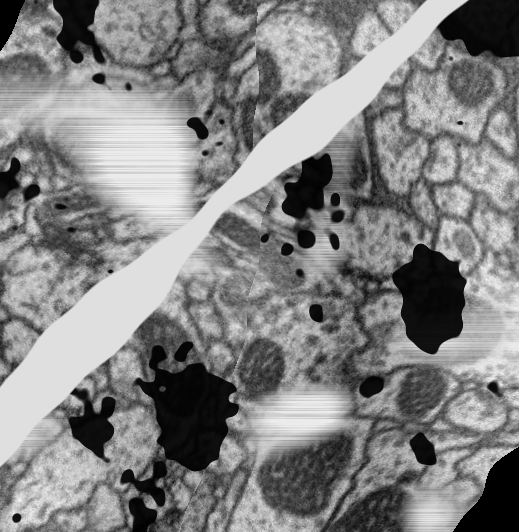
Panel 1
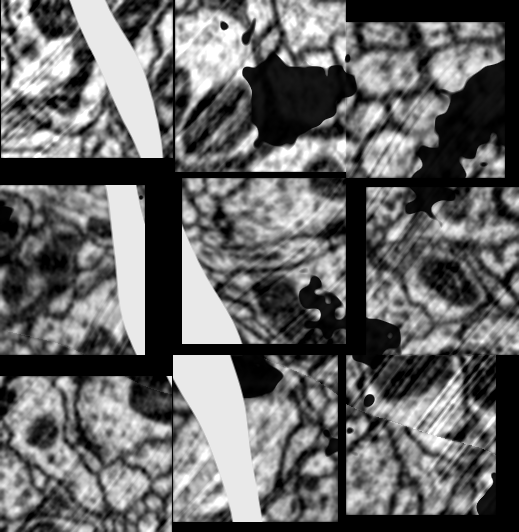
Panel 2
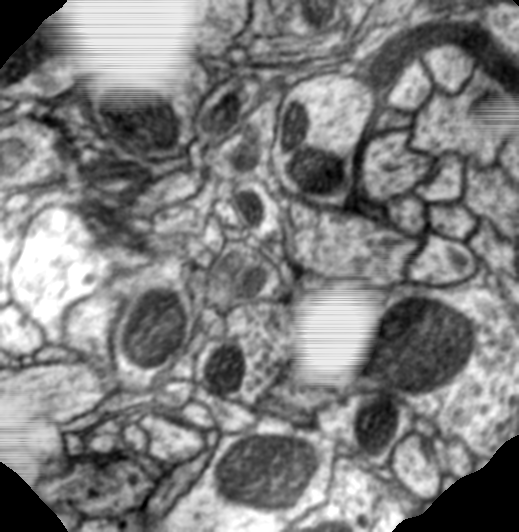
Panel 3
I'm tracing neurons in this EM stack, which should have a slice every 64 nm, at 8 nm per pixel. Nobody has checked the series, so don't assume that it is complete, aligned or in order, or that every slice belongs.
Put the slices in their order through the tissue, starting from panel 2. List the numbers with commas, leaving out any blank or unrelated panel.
2, 1, 3

